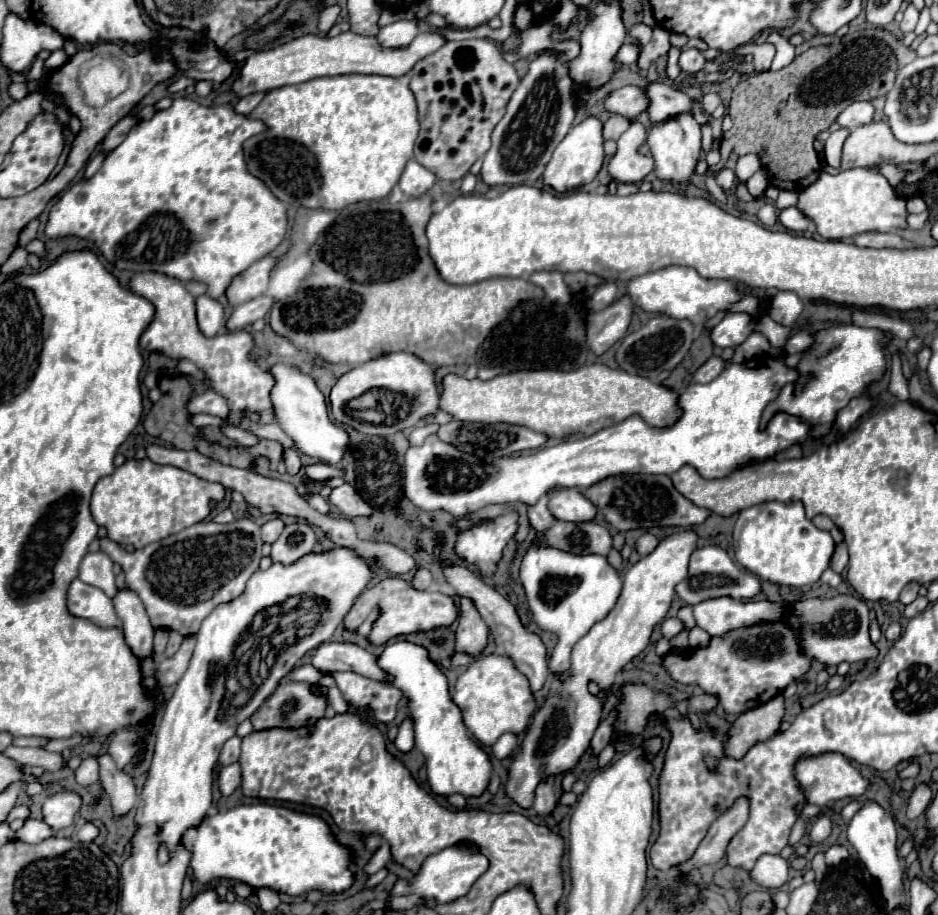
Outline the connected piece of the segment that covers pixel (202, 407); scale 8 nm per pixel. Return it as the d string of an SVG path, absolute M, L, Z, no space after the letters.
M207 390L203 394L197 394L189 404L187 404L191 414L215 414L215 416L223 416L227 418L231 414L231 408L227 404L227 398L223 398L221 394L217 394L215 390Z

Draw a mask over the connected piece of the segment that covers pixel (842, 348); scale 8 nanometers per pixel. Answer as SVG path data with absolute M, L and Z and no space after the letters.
M839 326L831 330L821 330L815 336L815 344L811 346L809 354L797 364L797 370L811 374L813 378L805 384L801 396L793 396L793 386L785 386L779 394L779 398L767 406L763 412L761 426L767 424L767 420L775 412L789 412L793 416L803 418L811 424L811 434L815 438L821 438L829 434L833 418L839 408L849 404L853 396L859 396L867 390L867 386L883 376L885 370L885 358L883 358L883 346L887 344L887 338L881 330L875 328L859 328L859 326Z

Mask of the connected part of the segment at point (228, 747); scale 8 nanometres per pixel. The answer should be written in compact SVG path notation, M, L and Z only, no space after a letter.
M233 736L233 738L229 738L229 740L225 742L225 746L223 746L223 750L221 750L221 756L219 756L219 762L221 762L223 766L227 766L227 764L237 762L239 756L241 756L241 738L239 738L239 736Z

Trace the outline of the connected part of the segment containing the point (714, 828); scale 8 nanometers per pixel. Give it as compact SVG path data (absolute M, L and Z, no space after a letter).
M739 798L727 812L723 812L709 828L707 836L697 846L695 854L677 864L677 870L681 874L689 874L693 868L699 868L703 864L715 864L725 856L729 840L743 828L749 816L749 804L745 798Z

